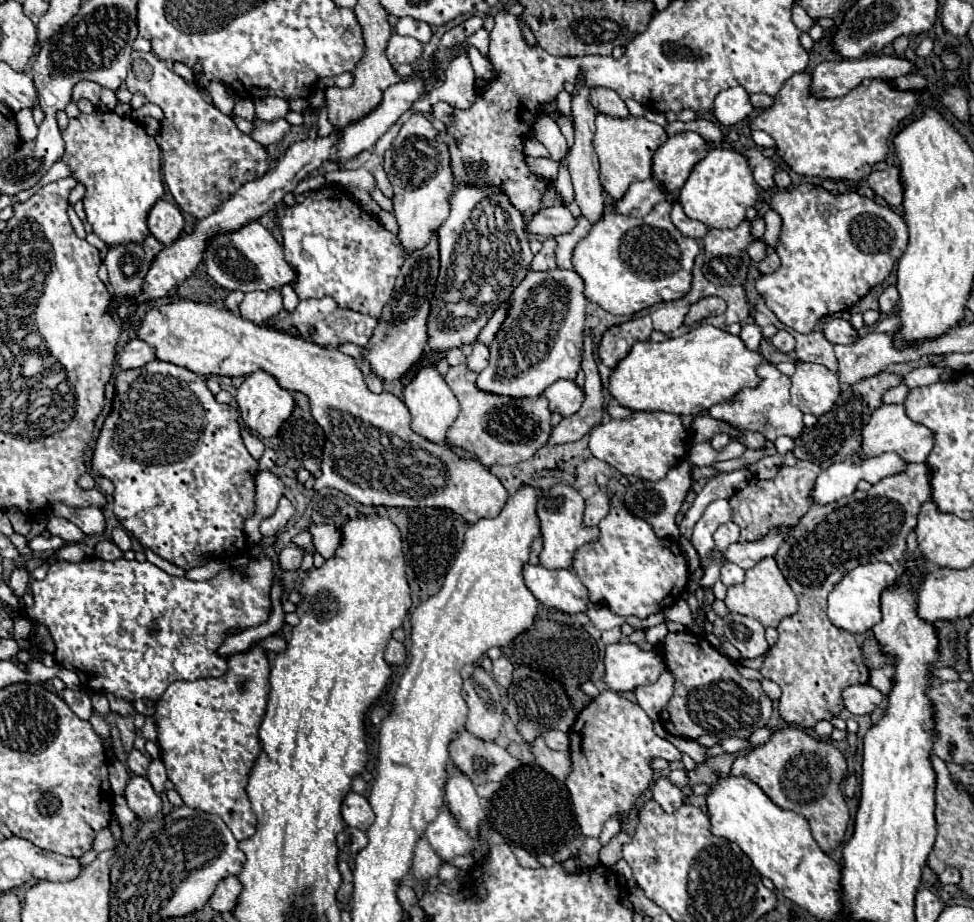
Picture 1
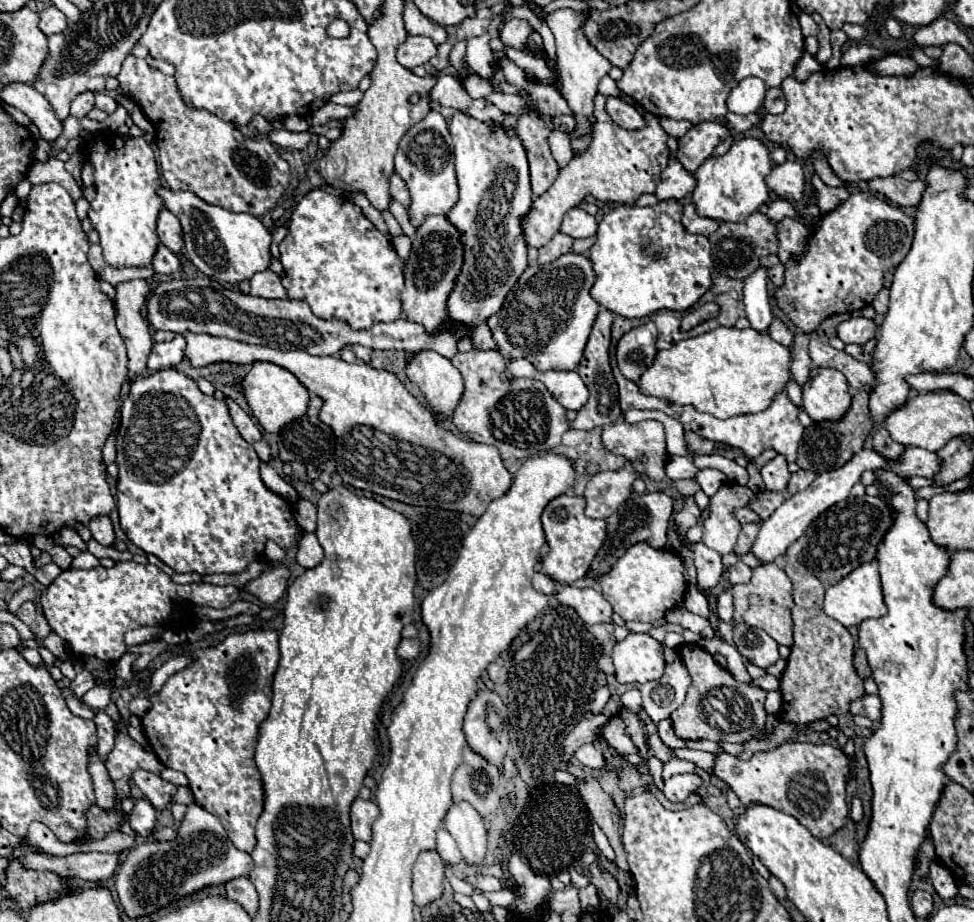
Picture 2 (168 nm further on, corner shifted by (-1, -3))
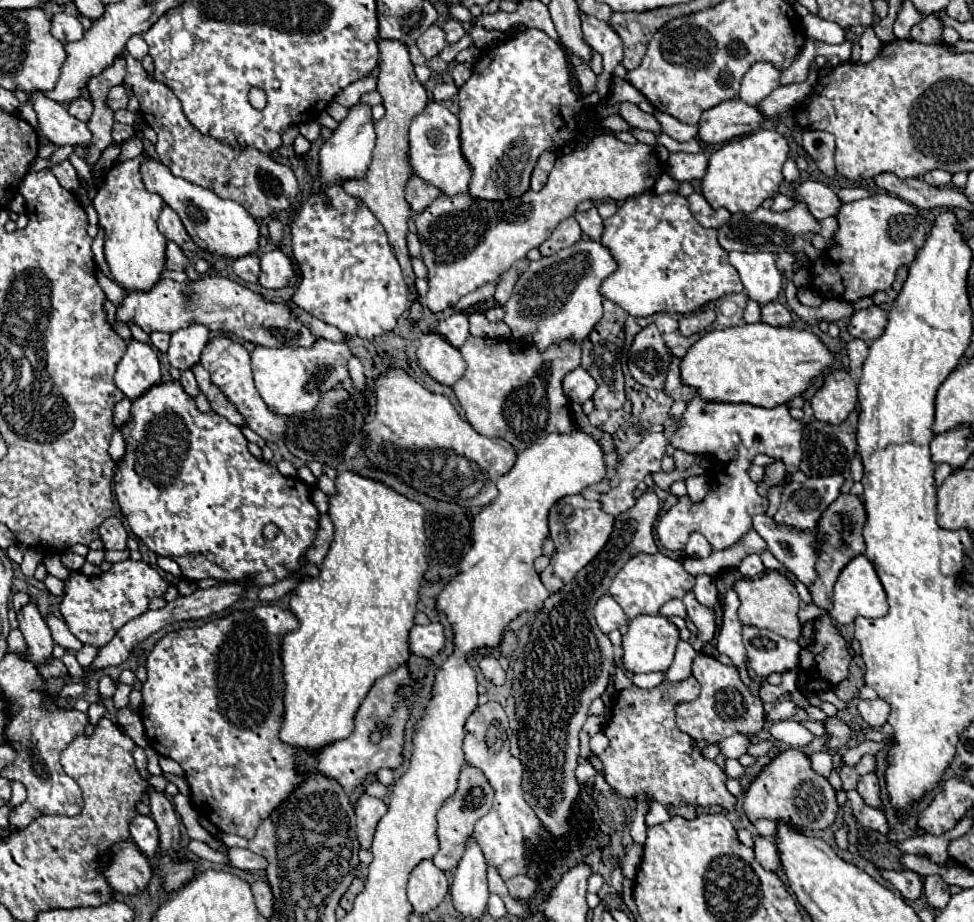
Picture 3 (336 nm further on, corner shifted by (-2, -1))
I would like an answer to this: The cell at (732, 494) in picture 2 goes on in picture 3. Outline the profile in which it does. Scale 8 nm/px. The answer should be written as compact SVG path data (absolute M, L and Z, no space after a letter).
M698 396L692 398L692 402L688 404L688 410L684 412L684 418L680 420L676 434L672 436L672 446L678 450L684 450L688 454L708 454L708 456L716 458L718 462L724 462L728 466L728 470L722 470L724 476L712 478L710 492L706 494L704 500L692 502L690 496L678 496L678 502L658 520L656 536L658 536L660 544L666 550L684 550L692 532L700 532L702 536L706 536L712 550L724 550L724 548L736 544L748 530L752 530L752 518L756 514L764 514L768 508L768 500L756 492L756 484L748 476L752 458L756 454L772 454L770 450L782 450L782 458L790 458L790 464L800 466L800 458L802 458L800 442L802 442L802 424L790 416L786 404L776 406L776 408L762 408L762 406L754 406L754 404L710 402L710 400L702 400Z

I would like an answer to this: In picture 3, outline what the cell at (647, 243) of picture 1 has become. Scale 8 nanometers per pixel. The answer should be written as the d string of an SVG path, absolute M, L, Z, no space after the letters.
M644 192L628 198L614 216L604 220L602 242L612 250L618 270L602 282L600 292L604 298L622 306L630 316L652 316L656 312L688 314L722 296L744 292L736 268L728 262L728 252L718 244L718 232L700 226L688 208L688 200L680 194Z

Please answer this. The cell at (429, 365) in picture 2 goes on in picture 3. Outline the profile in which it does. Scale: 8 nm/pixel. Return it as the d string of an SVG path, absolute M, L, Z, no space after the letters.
M428 332L418 346L420 366L440 384L452 386L466 370L466 362L458 348L454 348L442 334Z

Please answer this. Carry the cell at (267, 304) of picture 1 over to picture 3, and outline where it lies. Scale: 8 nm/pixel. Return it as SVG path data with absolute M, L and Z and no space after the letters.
M274 248L260 256L260 284L264 288L284 288L292 276L292 262L280 248Z

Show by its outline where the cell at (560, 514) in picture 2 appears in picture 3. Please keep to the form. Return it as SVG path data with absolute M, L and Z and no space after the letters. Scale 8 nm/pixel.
M580 494L574 496L564 496L558 500L552 510L550 510L550 536L554 540L554 554L550 556L550 564L540 572L542 584L554 594L558 592L564 584L568 584L588 562L596 558L596 554L606 546L612 526L614 526L614 516L606 514L602 510L600 502L590 502Z

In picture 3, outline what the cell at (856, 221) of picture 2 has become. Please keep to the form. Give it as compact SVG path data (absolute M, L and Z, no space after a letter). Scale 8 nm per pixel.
M886 192L844 204L838 214L838 224L840 224L840 228L836 232L834 244L830 248L826 248L824 254L812 264L810 274L812 274L812 286L816 292L820 292L826 298L834 296L834 298L846 300L850 304L856 302L858 298L872 296L880 290L888 290L896 278L898 268L902 264L910 264L916 258L916 254L922 248L926 234L928 234L926 220L920 216L918 208L896 196L890 196Z

